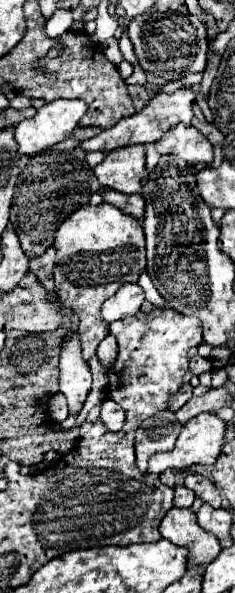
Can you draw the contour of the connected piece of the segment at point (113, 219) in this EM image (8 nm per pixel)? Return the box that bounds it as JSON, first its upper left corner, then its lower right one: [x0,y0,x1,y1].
[53,203,145,361]

